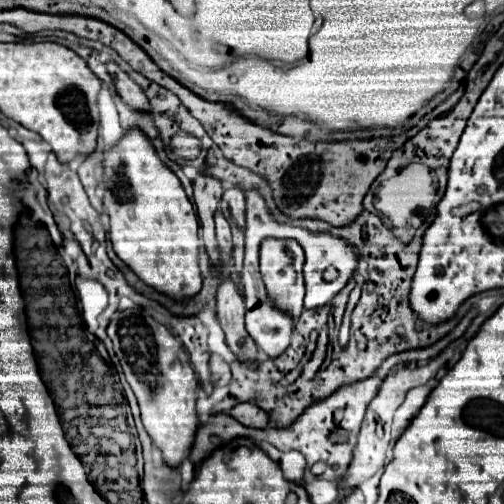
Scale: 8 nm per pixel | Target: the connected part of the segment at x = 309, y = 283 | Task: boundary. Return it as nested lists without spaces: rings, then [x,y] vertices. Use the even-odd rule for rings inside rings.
[[[329,233],[323,235],[327,235],[327,243],[323,243],[323,255],[315,255],[315,259],[305,257],[305,309],[329,303],[345,287],[359,263],[359,257],[351,245],[347,245],[343,239],[331,237]]]

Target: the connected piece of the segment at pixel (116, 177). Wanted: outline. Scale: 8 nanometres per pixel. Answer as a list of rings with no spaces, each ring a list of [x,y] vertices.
[[[133,129],[123,135],[123,139],[105,153],[105,161],[101,167],[101,181],[105,187],[103,205],[107,215],[111,217],[109,239],[117,257],[149,287],[155,291],[175,299],[187,301],[193,299],[201,291],[201,271],[199,271],[199,221],[193,211],[191,201],[187,199],[179,179],[173,171],[169,171],[161,159],[157,157],[151,141],[139,131]]]

